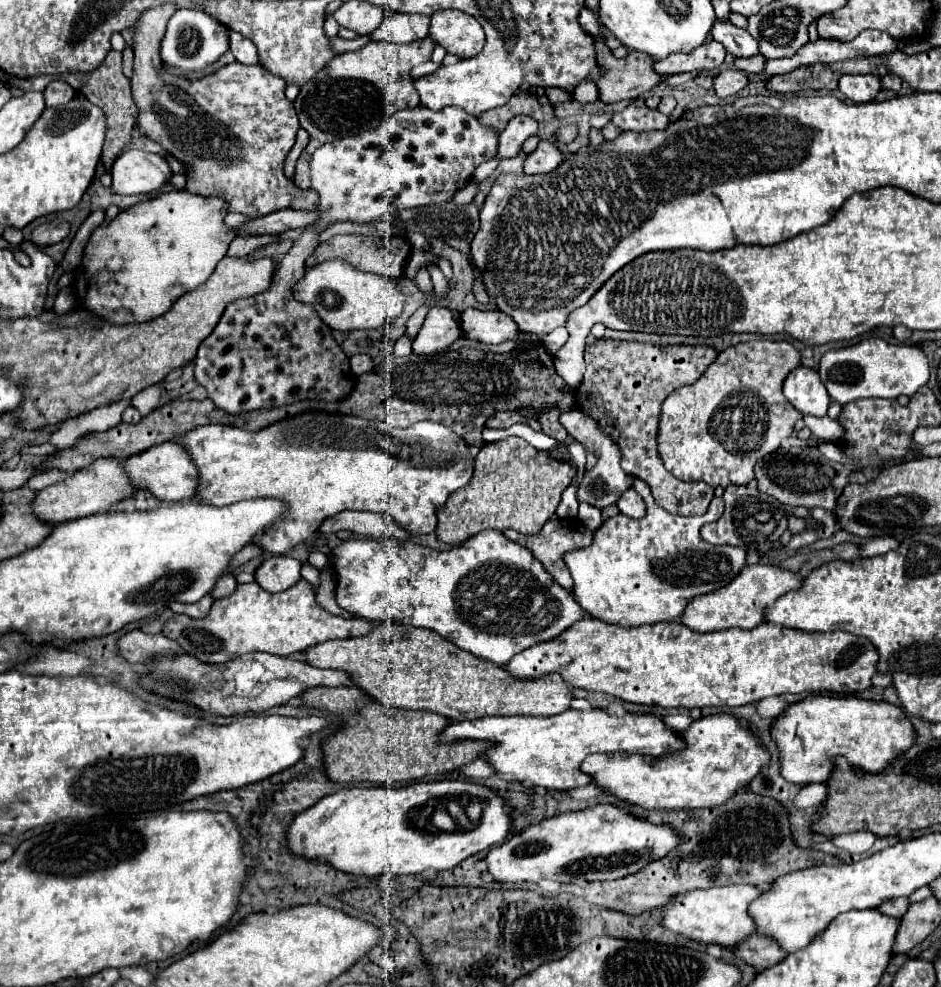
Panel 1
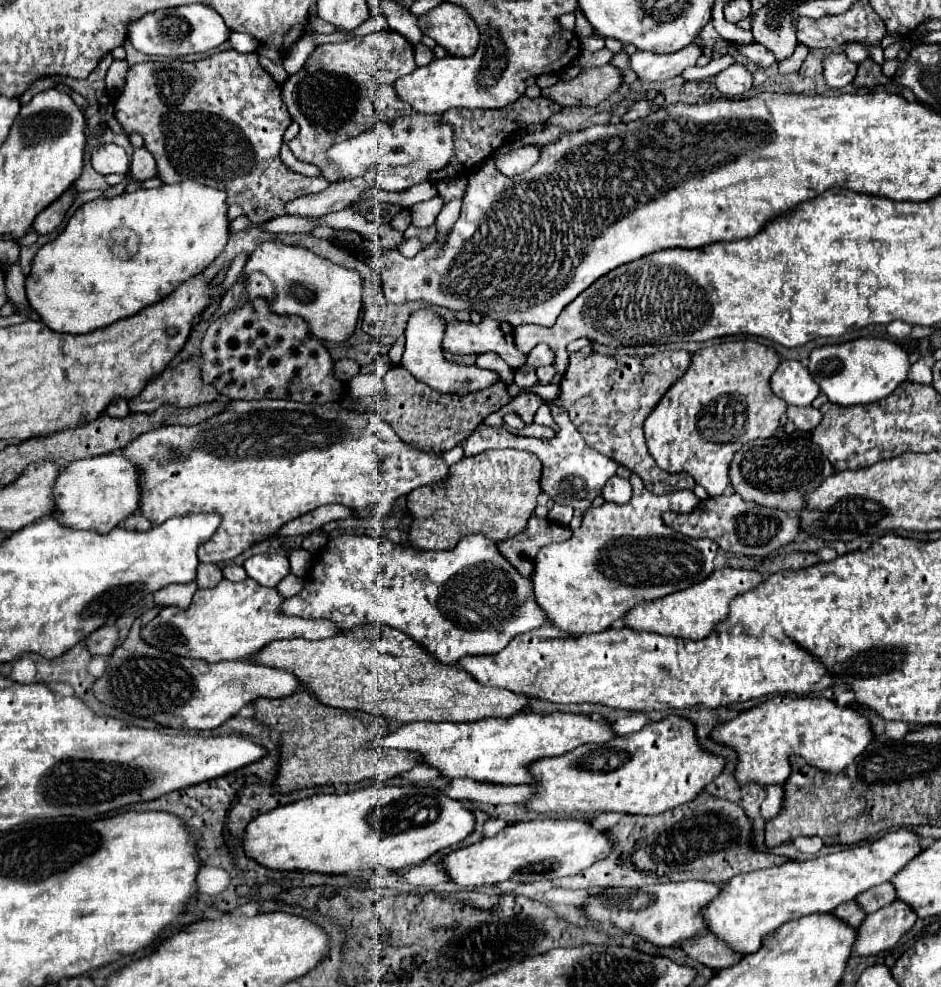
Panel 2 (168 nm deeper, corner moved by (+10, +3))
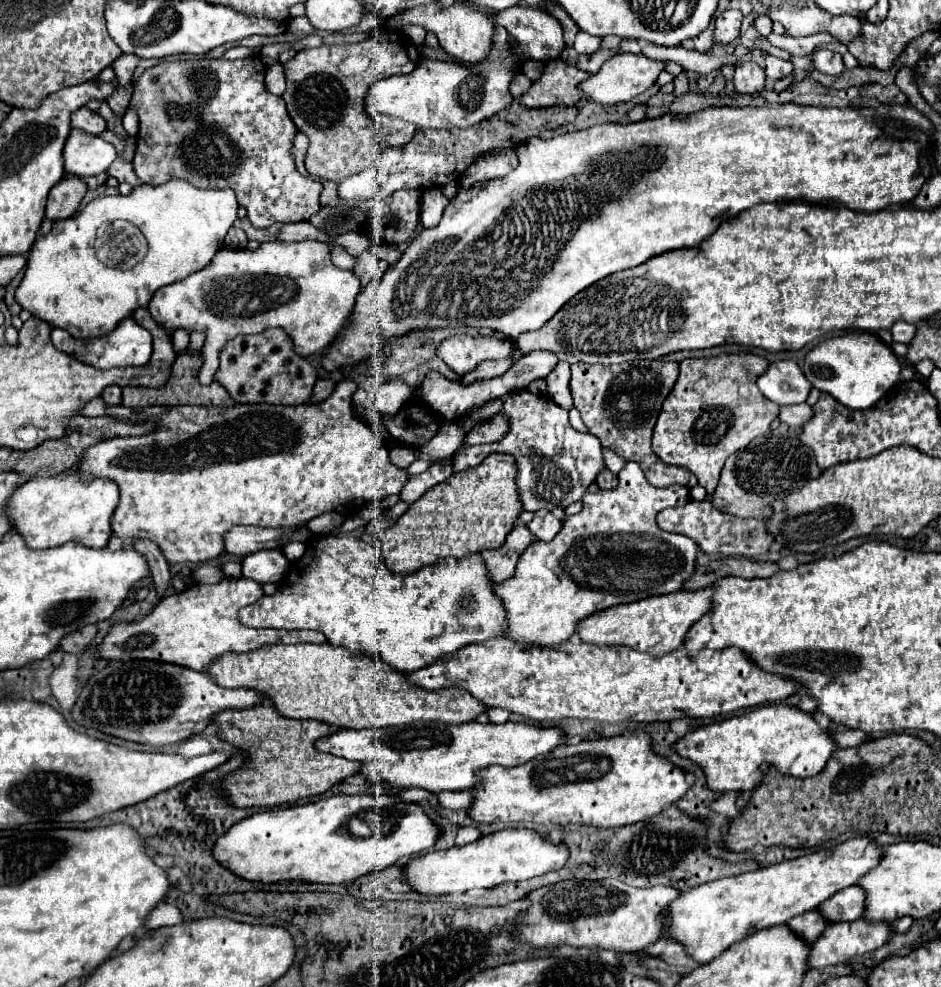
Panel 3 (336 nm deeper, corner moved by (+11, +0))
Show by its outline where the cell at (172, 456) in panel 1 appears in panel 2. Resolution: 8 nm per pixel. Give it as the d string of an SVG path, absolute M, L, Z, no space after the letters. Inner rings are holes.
M122 452L74 460L68 464L66 472L58 476L58 484L54 486L56 496L54 516L58 516L58 520L72 528L110 532L128 514L138 510L142 494L140 474L142 472L138 464L134 464L134 460L126 458Z

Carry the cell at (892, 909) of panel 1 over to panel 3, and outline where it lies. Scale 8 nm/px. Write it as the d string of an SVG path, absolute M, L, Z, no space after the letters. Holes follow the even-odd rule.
M809 911L809 913L805 913L805 915L797 915L797 919L789 919L787 927L789 927L797 937L801 937L805 943L811 943L811 939L815 939L815 937L823 931L823 927L827 927L827 923L821 921L819 913Z

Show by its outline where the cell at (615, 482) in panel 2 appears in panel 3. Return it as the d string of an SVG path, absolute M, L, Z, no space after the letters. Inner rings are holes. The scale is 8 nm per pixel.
M609 469L599 471L599 475L597 475L595 481L597 481L597 485L603 487L603 489L613 489L613 487L617 487L617 475L611 473Z

